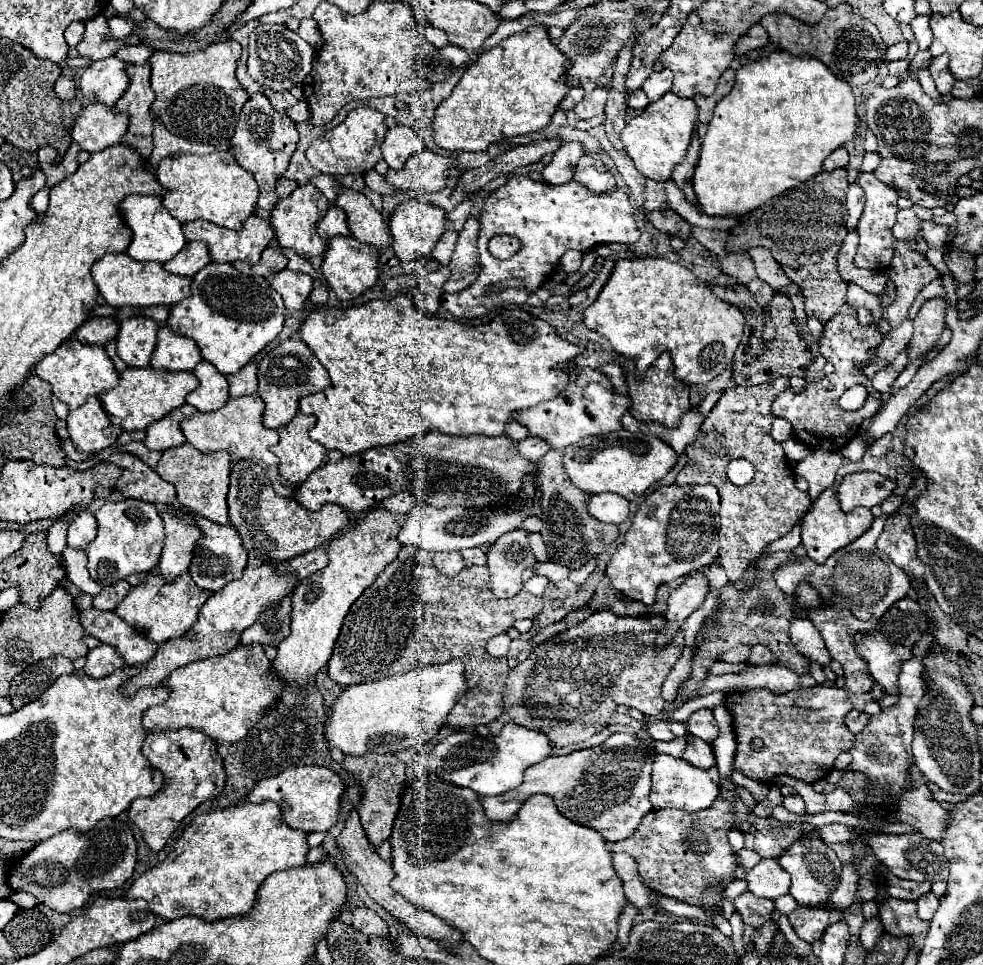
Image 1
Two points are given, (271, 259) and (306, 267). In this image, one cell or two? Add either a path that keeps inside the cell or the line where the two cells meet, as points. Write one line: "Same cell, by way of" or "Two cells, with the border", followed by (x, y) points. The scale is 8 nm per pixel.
Two cells, with the border (273, 245), (276, 248), (281, 249), (283, 254), (288, 258), (289, 263), (287, 264), (287, 268)

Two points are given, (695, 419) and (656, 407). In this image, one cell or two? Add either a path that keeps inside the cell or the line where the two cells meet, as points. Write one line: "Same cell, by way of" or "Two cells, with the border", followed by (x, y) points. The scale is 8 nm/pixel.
Two cells, with the border (643, 422), (657, 422), (659, 425), (667, 426), (669, 429), (676, 429), (680, 425), (680, 420), (684, 417), (684, 414), (687, 414), (693, 407)

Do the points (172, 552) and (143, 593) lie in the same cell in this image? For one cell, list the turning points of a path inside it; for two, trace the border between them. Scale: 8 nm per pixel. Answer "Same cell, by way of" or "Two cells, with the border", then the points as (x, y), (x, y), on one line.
Two cells, with the border (154, 572), (158, 573), (166, 582), (172, 583), (174, 582), (174, 580), (176, 580), (176, 578), (179, 578), (184, 572), (188, 571)

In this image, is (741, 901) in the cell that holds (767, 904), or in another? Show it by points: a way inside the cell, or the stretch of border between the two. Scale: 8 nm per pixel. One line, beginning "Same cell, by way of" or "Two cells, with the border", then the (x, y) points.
Same cell, by way of (754, 903)

